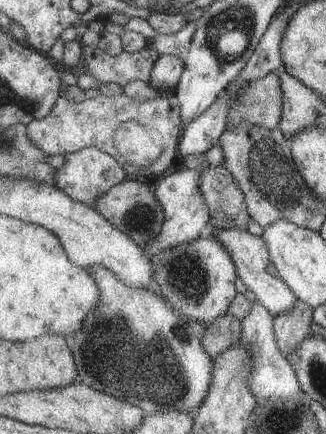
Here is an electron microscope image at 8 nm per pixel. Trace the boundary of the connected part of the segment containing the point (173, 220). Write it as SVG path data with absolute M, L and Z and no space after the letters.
M177 165L155 179L152 191L163 211L163 224L161 224L159 234L143 246L143 254L147 258L155 256L162 250L169 250L169 248L175 248L179 244L187 244L199 238L199 230L209 221L207 205L203 204L203 198L197 190L197 180L199 180L201 170L201 168L187 169L187 167Z

